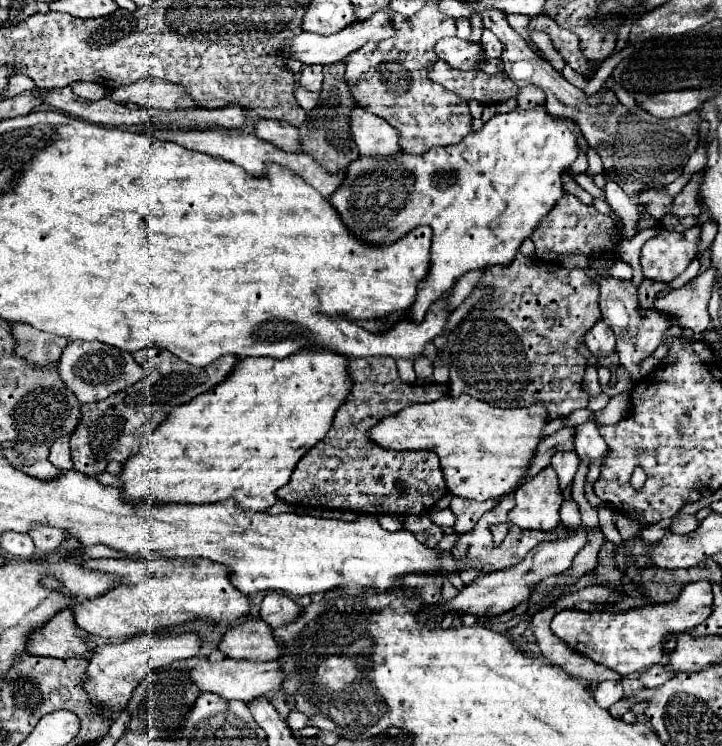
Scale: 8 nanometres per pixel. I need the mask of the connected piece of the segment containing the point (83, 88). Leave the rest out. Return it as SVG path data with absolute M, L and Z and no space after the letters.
M74 83L72 85L72 91L82 97L82 99L88 99L88 101L94 101L94 99L102 99L106 95L106 89L104 87L98 87L96 83Z

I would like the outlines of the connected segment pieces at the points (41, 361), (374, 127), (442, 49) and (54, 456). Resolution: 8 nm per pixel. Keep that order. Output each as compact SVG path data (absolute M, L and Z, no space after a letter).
M24 323L14 325L12 333L16 337L16 349L14 349L16 355L26 357L30 365L38 367L44 367L50 361L58 361L64 347L68 345L66 337L54 337Z
M362 107L352 109L350 131L352 131L354 143L358 145L360 155L388 157L400 151L398 131L394 131L384 119L364 111Z
M446 37L436 43L436 55L450 67L468 71L470 67L478 67L478 61L484 57L484 51L480 43L468 43L458 37Z
M68 437L56 439L56 443L50 447L50 463L58 467L60 471L72 469L72 459L70 459L70 447L68 447Z

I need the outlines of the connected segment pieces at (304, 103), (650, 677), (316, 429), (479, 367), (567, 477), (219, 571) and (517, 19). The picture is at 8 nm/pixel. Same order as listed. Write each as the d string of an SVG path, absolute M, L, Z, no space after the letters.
M302 87L296 91L296 101L298 101L298 105L300 105L304 111L314 109L316 103L318 103L318 97L320 97L320 93L312 93L312 91L306 91L306 89L302 89Z
M654 665L654 667L650 667L650 671L642 673L640 683L642 683L642 687L660 687L674 675L676 675L674 671L666 671L662 665Z
M296 351L290 359L238 359L226 381L178 405L154 431L152 441L134 459L124 463L120 473L124 481L122 493L128 501L156 499L158 503L216 503L236 499L242 509L266 511L278 501L276 491L290 481L300 457L324 439L332 427L334 413L350 391L348 359L336 351Z
M516 255L514 263L510 267L490 267L484 271L482 279L476 283L476 287L492 287L492 297L494 301L488 303L476 303L470 313L462 319L460 329L458 329L458 337L450 349L450 395L452 397L460 397L462 393L468 393L484 403L496 405L496 407L530 407L534 403L542 403L548 411L548 421L558 419L558 417L568 417L572 411L582 409L588 405L588 393L582 389L582 377L586 371L586 359L578 353L580 341L584 339L586 331L598 321L602 319L600 307L598 307L598 295L600 295L600 287L598 283L588 277L582 269L566 269L562 265L556 265L552 261L544 261L540 257L526 257L526 255Z
M570 451L570 453L556 453L552 457L552 467L558 473L562 489L574 481L574 473L578 469L578 463L580 463L580 459L578 459L578 455L574 451Z
M88 559L82 563L92 571L106 571L120 579L120 585L106 595L74 603L74 623L88 635L118 639L134 637L144 631L182 625L196 617L208 617L218 625L232 625L248 611L248 597L226 579L228 571L210 561L134 561L134 559Z
M510 14L507 15L507 21L510 24L510 26L520 34L522 38L528 41L530 47L535 51L536 47L533 44L533 42L531 43L531 39L529 38L530 34L527 29L530 17L528 17L527 15Z

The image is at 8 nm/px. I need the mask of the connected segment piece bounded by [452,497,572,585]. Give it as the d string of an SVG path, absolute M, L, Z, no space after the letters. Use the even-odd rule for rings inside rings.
M508 497L508 499L500 501L500 505L496 505L492 511L484 513L484 517L476 523L476 527L474 527L472 531L468 531L468 533L464 533L464 535L458 537L458 543L454 545L452 555L458 559L458 571L460 571L460 579L462 579L464 585L476 581L480 575L486 575L486 573L492 573L492 571L498 571L498 569L506 569L506 567L516 565L516 563L520 563L520 561L526 557L526 553L528 553L532 547L536 547L538 543L564 539L566 533L572 531L572 529L568 529L568 527L564 527L564 525L560 525L560 527L556 527L554 531L548 531L548 533L544 533L544 531L526 531L526 529L520 529L520 527L516 527L516 525L508 519L508 513L510 513L512 509L514 509L514 499ZM496 523L506 523L506 525L508 525L508 535L504 537L504 541L502 541L500 545L494 543L492 533L490 533L490 527L496 525Z

